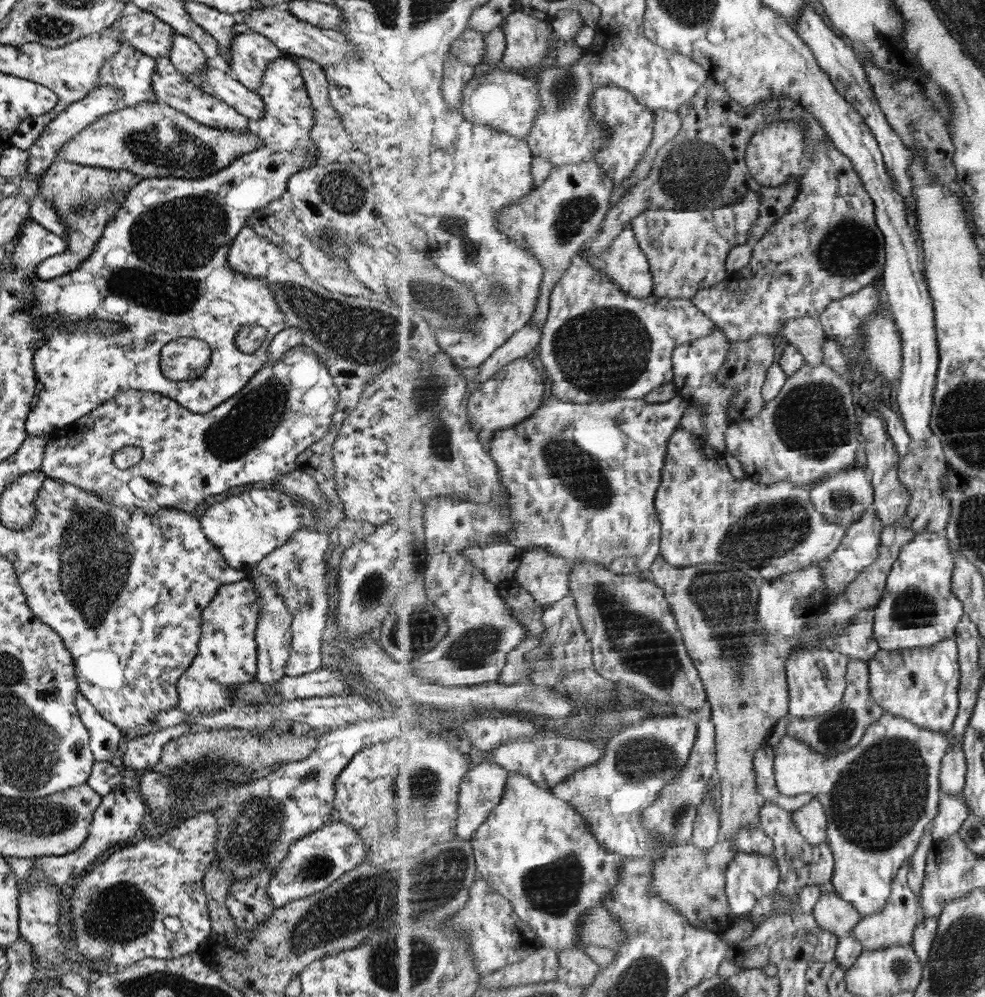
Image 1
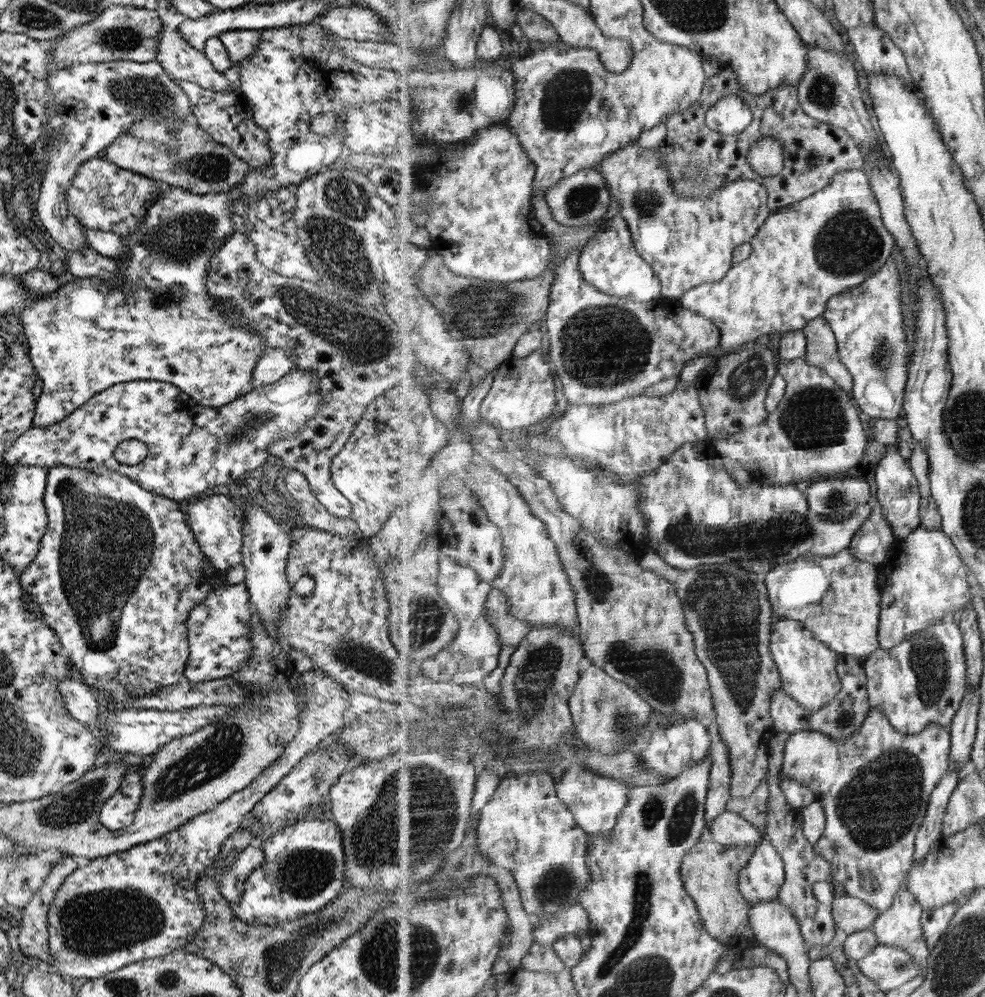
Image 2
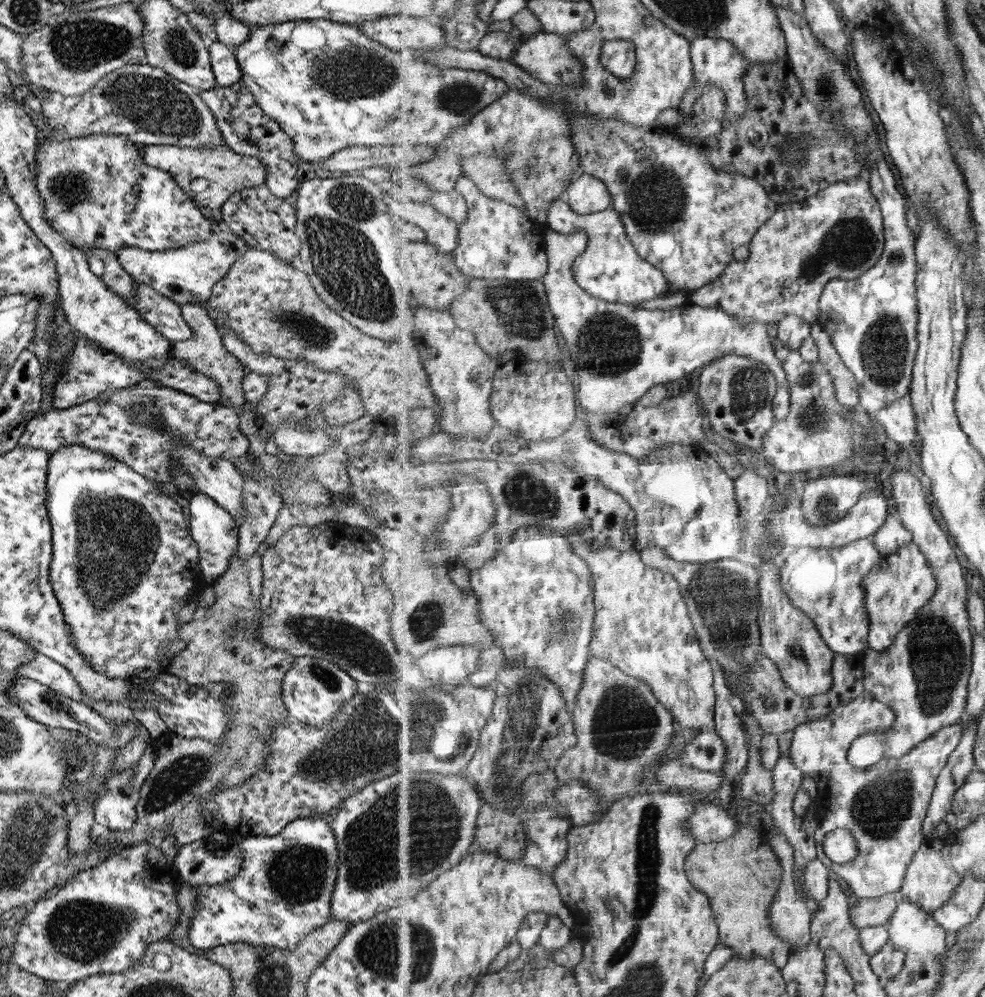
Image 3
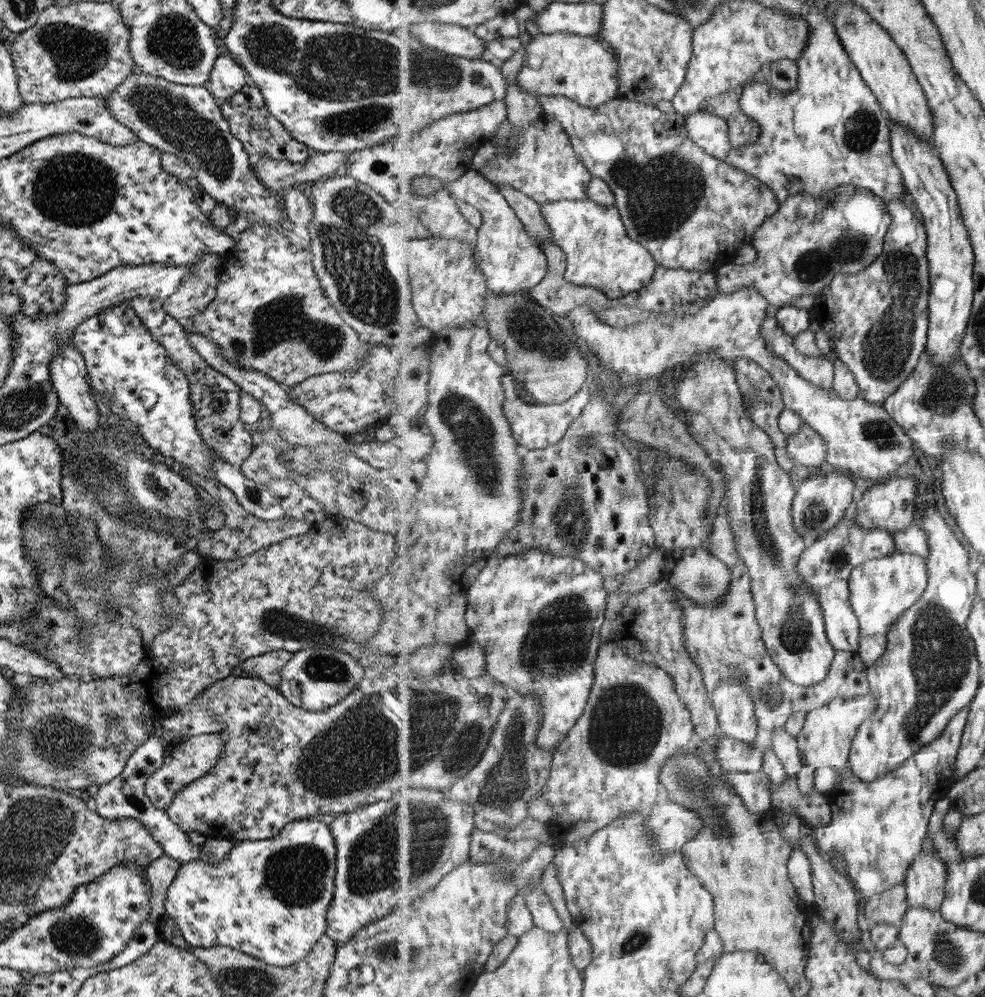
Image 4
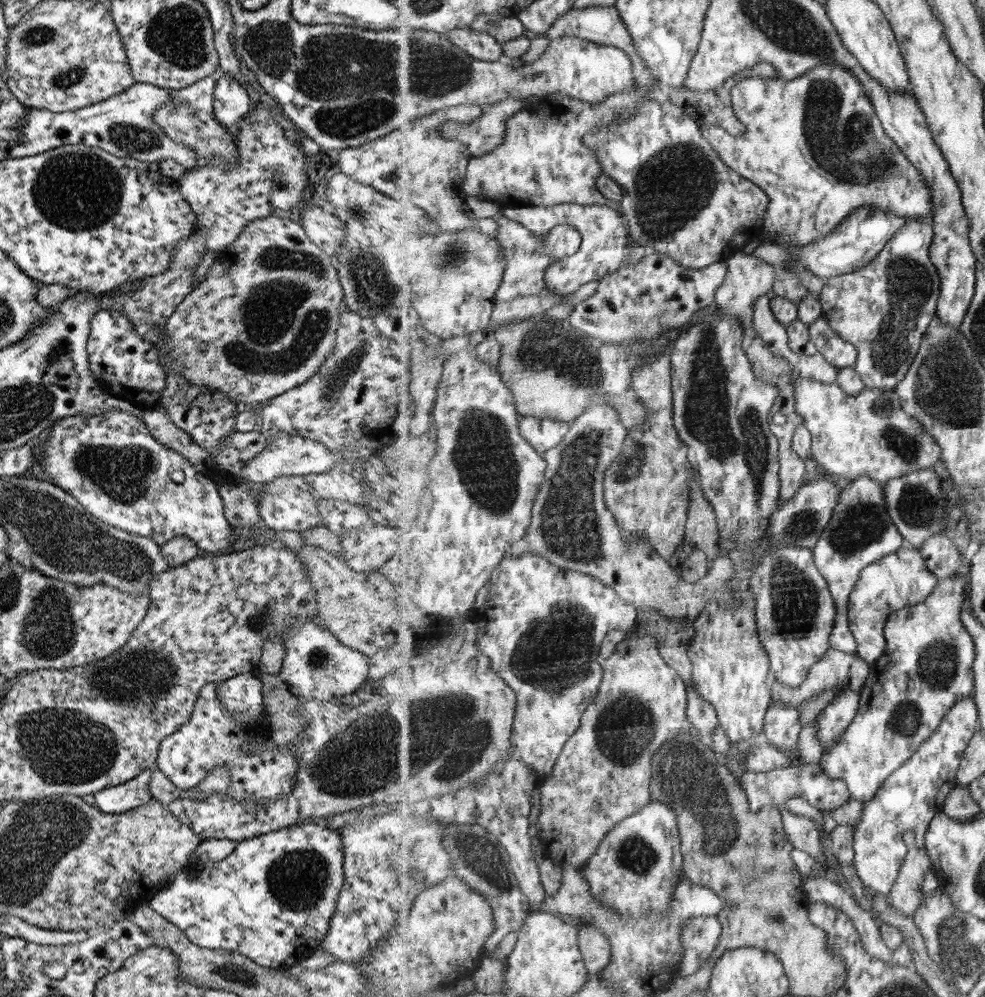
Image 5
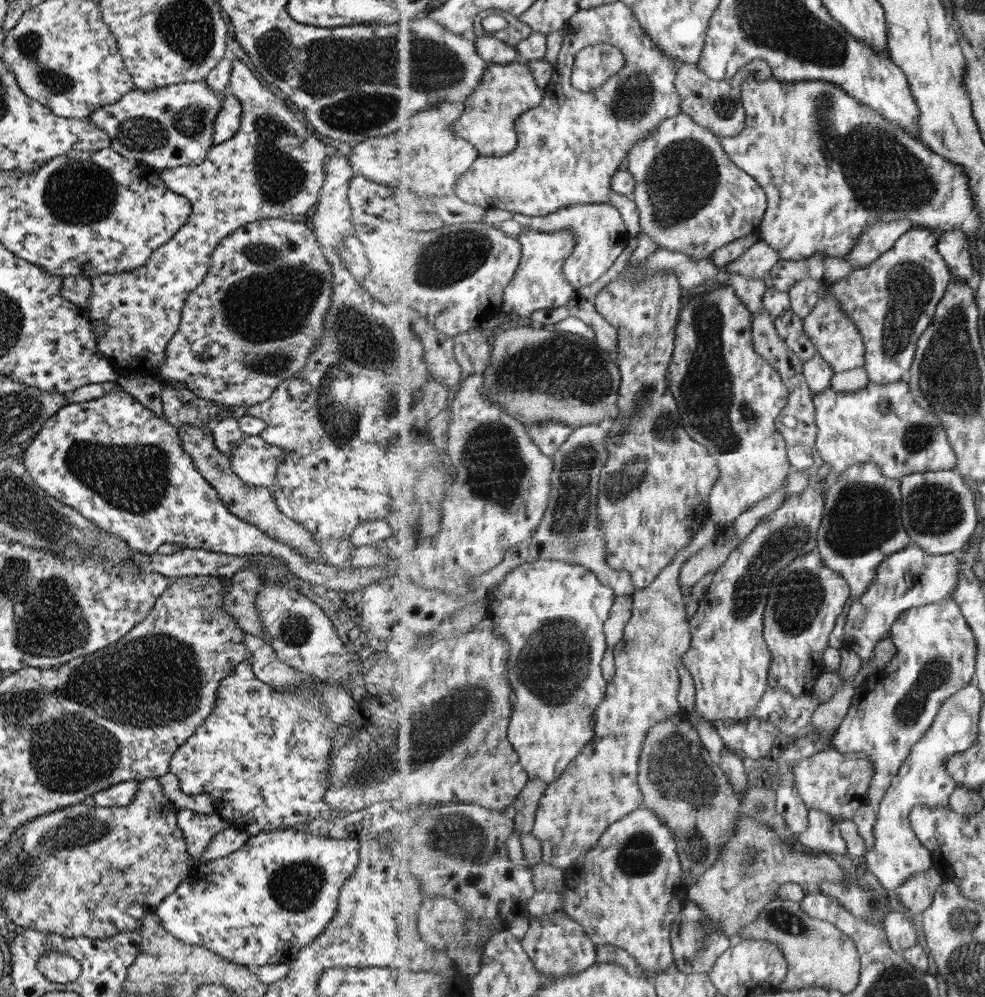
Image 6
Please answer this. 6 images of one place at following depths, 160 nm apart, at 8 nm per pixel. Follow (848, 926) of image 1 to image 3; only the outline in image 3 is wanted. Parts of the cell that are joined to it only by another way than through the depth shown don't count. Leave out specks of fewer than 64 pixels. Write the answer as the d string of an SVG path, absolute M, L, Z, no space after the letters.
M891 893L879 898L858 899L850 908L853 925L858 929L888 925L901 897L901 894Z

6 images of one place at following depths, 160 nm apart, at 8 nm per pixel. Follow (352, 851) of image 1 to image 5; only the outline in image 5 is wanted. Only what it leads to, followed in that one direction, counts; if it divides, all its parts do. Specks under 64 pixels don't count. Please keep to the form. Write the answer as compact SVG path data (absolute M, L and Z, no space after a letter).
M317 820L315 823L296 824L287 826L287 828L274 830L253 838L247 838L235 843L235 848L223 859L219 861L195 861L185 864L181 872L175 875L163 890L155 893L149 898L147 905L151 910L154 910L159 916L171 922L171 925L179 927L181 933L189 942L200 946L203 949L219 949L227 952L235 952L240 956L249 958L251 962L257 966L271 969L284 969L293 965L299 964L308 956L313 954L321 944L321 940L325 937L329 928L330 916L333 914L333 909L336 905L339 889L343 884L343 853L340 835L327 826L323 826L322 822Z

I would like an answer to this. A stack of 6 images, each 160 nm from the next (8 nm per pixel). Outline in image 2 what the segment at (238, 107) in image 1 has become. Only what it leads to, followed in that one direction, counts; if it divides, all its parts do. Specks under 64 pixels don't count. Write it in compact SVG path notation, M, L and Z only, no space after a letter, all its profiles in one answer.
M161 24L157 54L154 58L171 78L194 82L203 88L224 92L233 90L223 73L216 71L203 56L202 51L191 48L177 33L177 28L167 28Z

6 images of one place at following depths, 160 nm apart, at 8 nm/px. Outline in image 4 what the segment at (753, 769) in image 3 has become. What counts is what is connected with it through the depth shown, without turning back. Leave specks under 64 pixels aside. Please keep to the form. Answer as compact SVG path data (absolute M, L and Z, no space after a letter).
M791 777L785 785L772 786L772 804L776 811L794 813L814 829L827 826L833 818L826 793L814 790L810 794L803 794L798 777Z

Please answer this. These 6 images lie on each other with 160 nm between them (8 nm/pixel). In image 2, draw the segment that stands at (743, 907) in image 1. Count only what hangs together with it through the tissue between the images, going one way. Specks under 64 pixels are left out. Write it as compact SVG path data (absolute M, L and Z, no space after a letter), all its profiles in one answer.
M765 838L738 876L739 890L750 904L773 901L786 881L786 863L771 840Z

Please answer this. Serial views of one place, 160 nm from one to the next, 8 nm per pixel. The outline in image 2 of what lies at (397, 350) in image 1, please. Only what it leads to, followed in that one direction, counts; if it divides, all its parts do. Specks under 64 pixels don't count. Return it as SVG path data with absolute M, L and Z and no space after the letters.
M355 168L353 178L345 178L345 174L327 169L303 179L292 189L296 200L293 215L297 225L296 235L303 244L305 256L319 272L319 282L315 282L315 286L319 284L319 290L313 288L313 284L302 283L297 277L270 271L257 260L254 246L247 236L234 230L209 259L206 291L218 305L228 306L228 310L222 310L224 317L260 336L264 352L272 348L283 349L291 359L291 369L311 371L318 380L316 391L322 396L325 407L320 408L296 434L273 441L269 452L273 458L283 461L282 465L299 471L307 479L313 496L331 517L345 519L350 514L349 501L333 487L329 466L333 456L347 442L365 407L384 390L415 379L413 370L395 370L395 364L401 364L401 358L395 358L401 356L395 354L401 344L389 342L400 338L401 333L394 309L401 303L414 303L411 273L407 265L415 261L424 265L434 247L413 229L404 229L404 220L396 218L390 211L385 183L371 182L363 172L357 174Z

